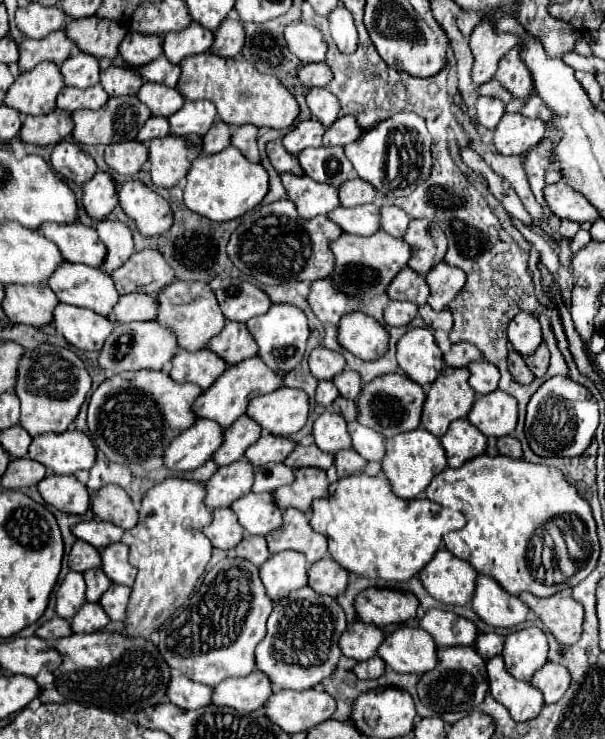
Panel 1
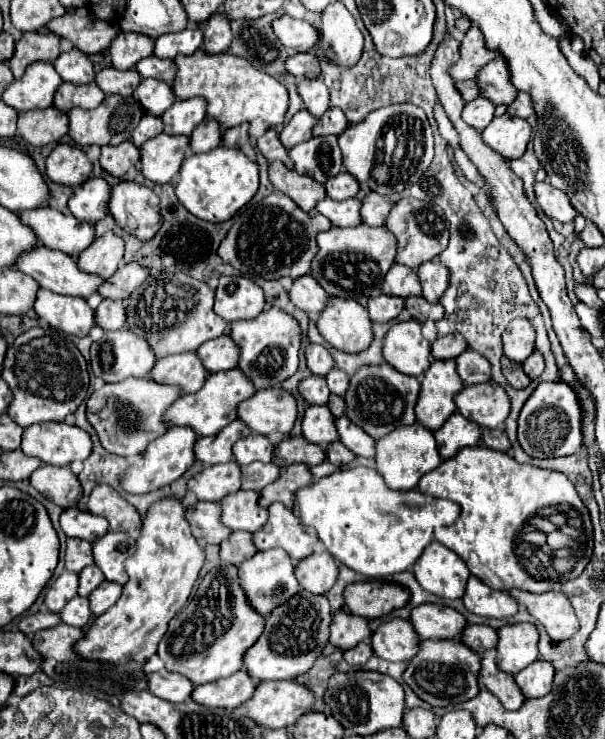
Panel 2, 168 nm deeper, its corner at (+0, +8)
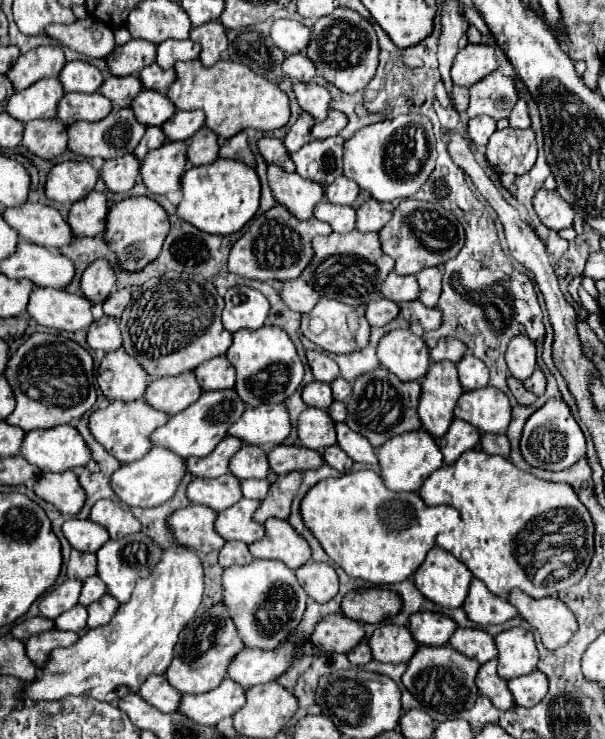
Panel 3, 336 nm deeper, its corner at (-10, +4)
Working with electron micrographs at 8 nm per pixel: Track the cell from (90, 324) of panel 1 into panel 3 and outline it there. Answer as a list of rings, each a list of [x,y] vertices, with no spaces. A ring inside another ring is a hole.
[[[34,288],[28,302],[28,314],[42,326],[54,330],[86,330],[94,318],[90,302],[84,296],[54,288]]]

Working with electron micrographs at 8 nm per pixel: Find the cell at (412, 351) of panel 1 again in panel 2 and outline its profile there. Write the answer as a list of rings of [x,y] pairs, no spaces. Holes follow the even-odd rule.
[[[416,320],[398,322],[384,336],[382,356],[398,372],[420,378],[430,366],[430,342],[422,336]]]

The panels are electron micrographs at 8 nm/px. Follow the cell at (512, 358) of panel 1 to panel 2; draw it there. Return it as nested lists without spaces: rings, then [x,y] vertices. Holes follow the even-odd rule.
[[[502,358],[502,374],[508,380],[508,384],[512,388],[516,388],[516,390],[522,390],[522,388],[526,388],[530,384],[530,378],[524,374],[522,364],[512,362],[508,358]]]

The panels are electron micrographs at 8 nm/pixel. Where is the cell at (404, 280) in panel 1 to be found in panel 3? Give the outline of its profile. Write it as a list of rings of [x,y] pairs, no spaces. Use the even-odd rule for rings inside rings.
[[[390,272],[382,286],[382,294],[398,304],[418,300],[420,298],[420,286],[416,276],[400,276],[396,272]]]

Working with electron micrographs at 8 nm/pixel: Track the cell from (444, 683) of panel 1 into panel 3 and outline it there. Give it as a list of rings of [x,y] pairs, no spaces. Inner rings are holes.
[[[418,646],[416,654],[408,662],[408,670],[402,676],[402,684],[410,690],[410,694],[428,710],[436,710],[446,716],[454,716],[462,710],[468,710],[476,704],[480,696],[476,688],[476,674],[480,670],[480,662],[466,658],[456,652],[452,646]]]

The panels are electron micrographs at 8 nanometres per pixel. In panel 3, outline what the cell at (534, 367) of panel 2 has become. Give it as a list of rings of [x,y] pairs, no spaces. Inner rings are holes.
[[[536,366],[534,374],[532,374],[530,378],[524,380],[524,388],[530,390],[530,392],[534,392],[536,396],[542,396],[542,394],[544,394],[544,388],[546,388],[546,376],[544,376],[544,372],[542,372],[540,366]]]

